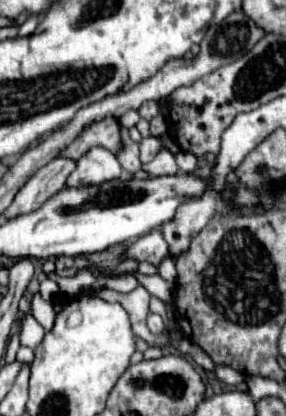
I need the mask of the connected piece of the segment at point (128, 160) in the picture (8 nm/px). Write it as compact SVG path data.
M121 127L121 135L123 135L123 147L119 151L119 163L127 173L133 173L135 177L147 177L147 173L141 171L141 161L139 161L139 145L135 141L131 141L129 131L125 127Z

